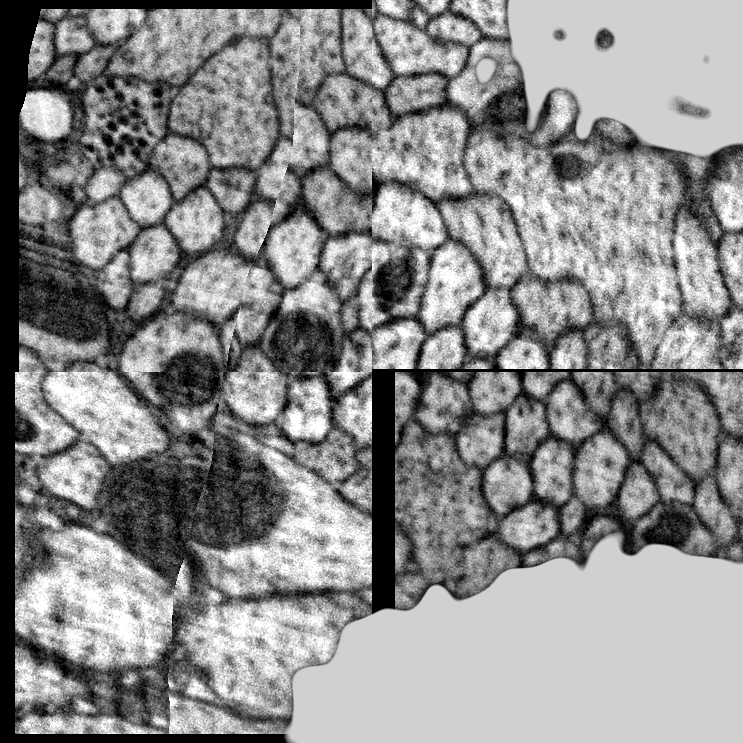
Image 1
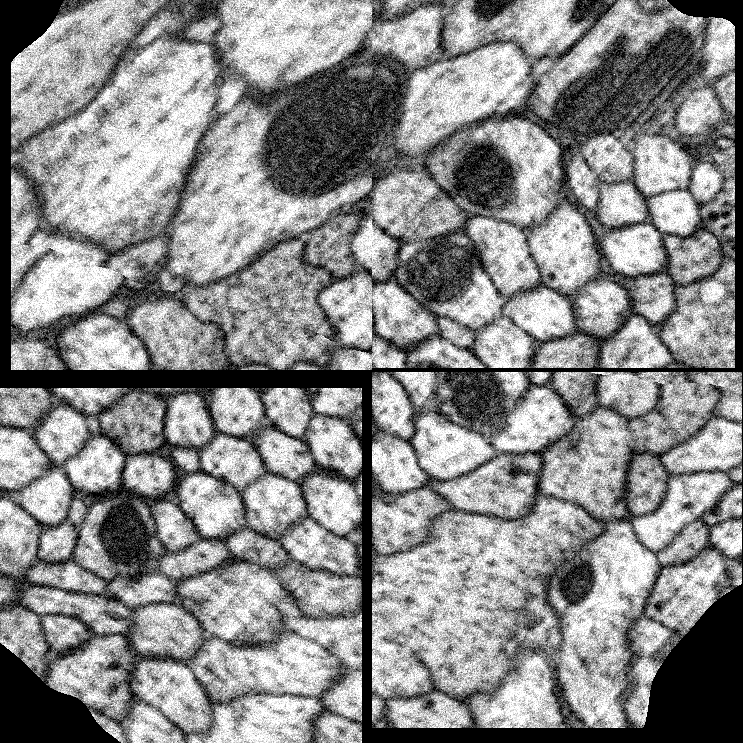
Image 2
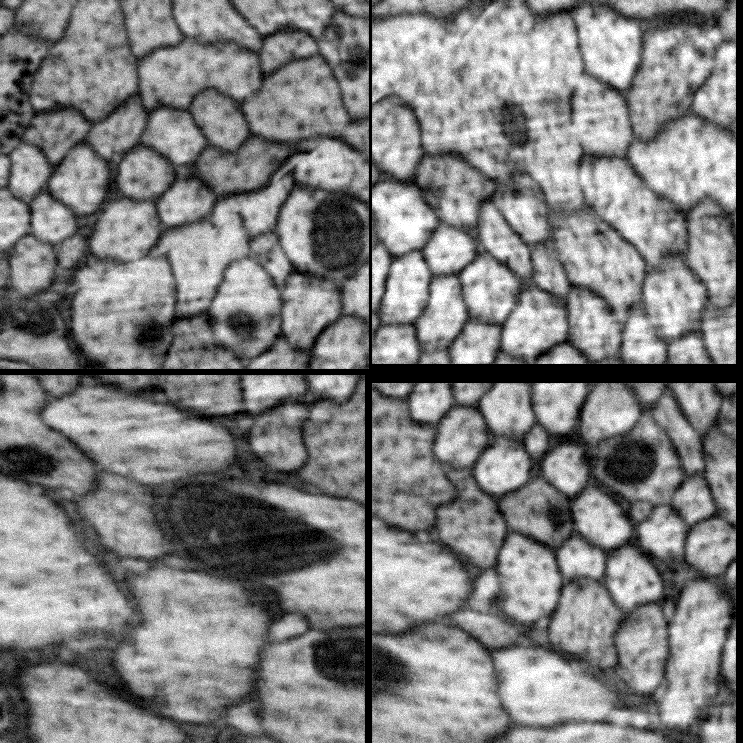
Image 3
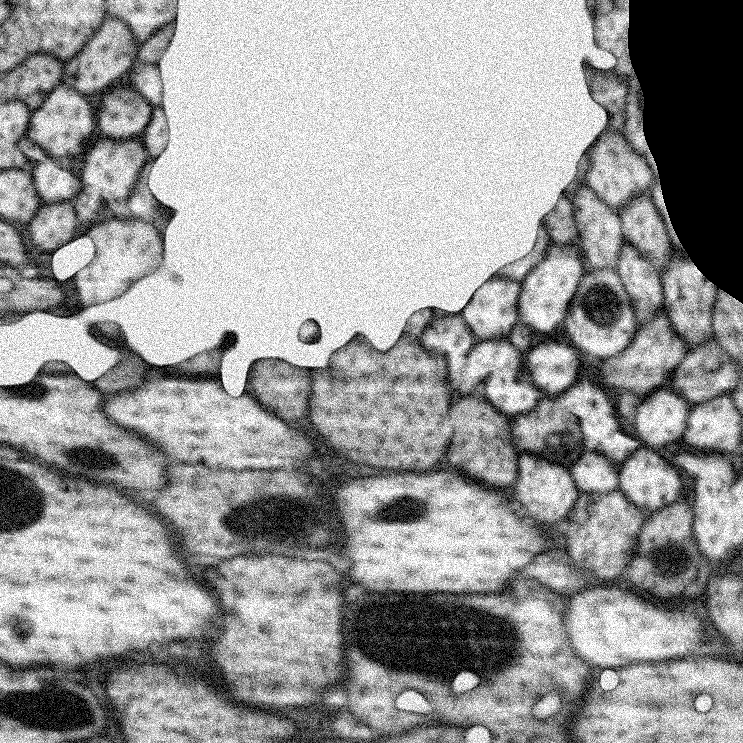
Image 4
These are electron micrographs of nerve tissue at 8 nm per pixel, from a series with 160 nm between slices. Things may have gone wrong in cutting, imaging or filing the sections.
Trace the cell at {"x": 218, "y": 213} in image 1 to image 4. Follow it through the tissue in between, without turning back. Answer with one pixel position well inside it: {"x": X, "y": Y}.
{"x": 63, "y": 126}

